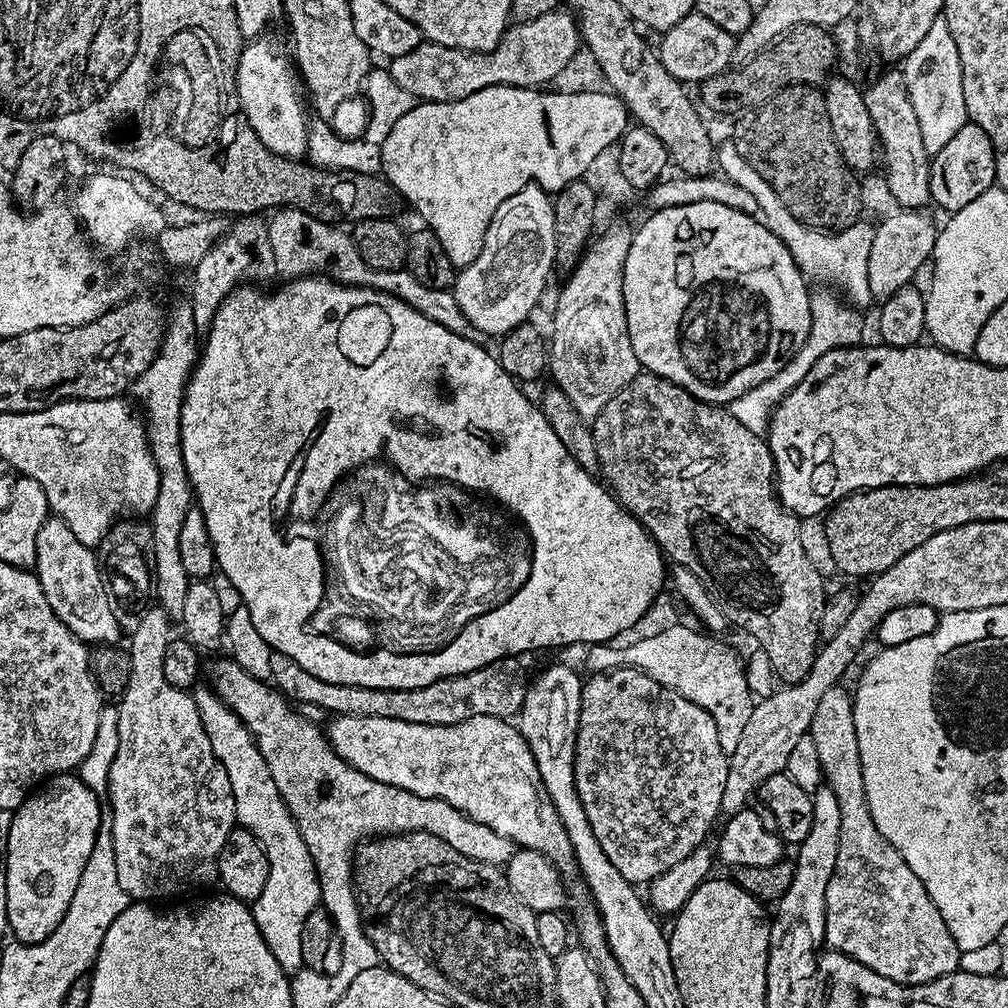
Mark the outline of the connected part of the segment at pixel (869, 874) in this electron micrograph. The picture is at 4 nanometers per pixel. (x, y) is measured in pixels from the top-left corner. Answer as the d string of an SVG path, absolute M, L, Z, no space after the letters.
M837 686L822 694L818 710L814 710L810 735L817 744L823 779L838 798L838 811L842 818L838 858L834 874L830 878L830 886L826 886L825 945L899 984L928 984L948 972L957 971L961 967L962 953L950 930L946 930L946 922L942 914L938 914L938 906L932 904L930 894L918 874L910 870L902 854L898 854L896 847L882 835L878 826L874 826L874 818L870 814L866 798L866 782L862 778L854 696L849 689L847 692L844 686Z

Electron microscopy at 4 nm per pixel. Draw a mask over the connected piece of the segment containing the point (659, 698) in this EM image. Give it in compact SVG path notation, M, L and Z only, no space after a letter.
M614 668L611 672L598 672L588 677L583 681L580 689L580 721L574 758L574 782L578 790L578 798L582 802L582 810L586 810L590 830L594 830L594 838L598 838L598 846L602 846L602 854L606 854L606 858L614 862L622 878L626 878L633 886L644 886L666 870L670 870L678 862L682 862L682 858L686 858L694 849L699 848L709 839L708 831L711 830L716 816L721 815L722 790L726 790L729 757L718 742L718 726L714 726L714 718L710 718L710 714L706 714L702 706L682 698L682 694L662 686L642 670Z

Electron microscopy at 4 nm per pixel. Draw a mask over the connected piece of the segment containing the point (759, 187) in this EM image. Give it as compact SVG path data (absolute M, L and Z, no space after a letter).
M730 136L724 137L721 143L719 141L716 149L715 161L719 173L725 179L749 191L758 212L760 208L759 215L762 223L790 250L791 257L794 258L801 272L811 279L834 282L837 289L842 288L846 292L845 297L857 309L864 310L864 307L873 303L869 286L869 260L876 227L872 222L869 223L866 218L861 218L837 233L808 227L798 222L790 210L786 209L782 198L762 178L758 170L743 158Z

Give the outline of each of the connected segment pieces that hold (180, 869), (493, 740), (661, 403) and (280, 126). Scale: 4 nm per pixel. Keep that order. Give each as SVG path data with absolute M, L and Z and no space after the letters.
M149 607L130 632L132 644L127 645L132 659L130 686L118 700L118 750L108 771L106 793L106 800L112 803L110 831L118 882L136 902L168 902L171 896L184 896L195 888L215 885L216 860L226 838L237 827L230 778L218 762L210 738L206 738L196 701L185 689L166 682L162 662L166 658L166 646L174 639L173 621L163 607L155 607Z
M333 715L329 720L332 720L329 722L328 728L326 724L326 735L329 744L340 757L348 764L353 764L359 772L383 784L406 790L415 796L446 802L457 808L464 816L469 816L474 822L478 822L482 826L488 826L490 830L494 830L494 834L511 840L513 845L520 848L529 848L538 854L542 854L552 863L557 872L567 874L568 871L573 871L574 857L570 846L570 838L566 834L566 826L562 826L562 818L558 816L558 810L554 810L554 802L550 800L550 794L546 794L546 786L538 772L534 754L530 752L530 746L526 742L526 738L520 733L519 727L515 723L509 722L502 716L475 716L474 718L466 718L462 722L454 722L450 726L422 726L418 722L398 722L394 718L362 718L361 716Z
M641 371L633 378L626 386L622 386L622 390L618 390L618 394L614 394L614 398L610 398L610 402L606 402L606 406L602 406L602 410L596 419L591 421L590 427L594 434L594 446L598 450L598 462L600 463L599 475L606 481L607 487L610 489L613 496L619 500L620 505L626 509L627 512L632 513L637 520L643 524L644 528L648 532L648 535L652 537L660 546L660 551L672 564L681 564L686 566L690 570L694 570L694 574L698 574L698 578L702 578L702 582L706 586L706 590L714 598L714 602L724 611L725 621L729 625L737 624L740 628L745 628L754 639L757 640L759 651L765 652L770 658L770 666L772 667L775 679L779 681L781 685L787 686L790 684L797 684L800 680L806 678L810 674L811 667L814 666L816 661L817 651L822 643L820 638L820 619L824 612L824 605L826 603L826 593L824 594L824 580L820 577L818 569L812 565L814 562L813 557L809 555L809 552L803 548L801 532L801 521L797 519L793 513L789 512L783 504L780 503L780 497L776 494L776 464L772 461L772 451L768 449L768 441L764 436L755 436L750 430L746 430L746 426L742 426L742 422L738 422L738 418L734 418L734 414L730 414L727 407L718 404L707 404L702 402L698 398L694 398L687 392L682 386L678 386L674 382L670 382L666 378L662 378L658 374L653 372Z
M256 38L245 43L240 63L234 69L236 92L240 95L240 108L244 111L247 127L258 134L258 138L279 156L300 158L308 151L308 126L310 116L304 113L300 101L302 88L298 83L298 72L293 61L280 53L280 48L268 38Z

